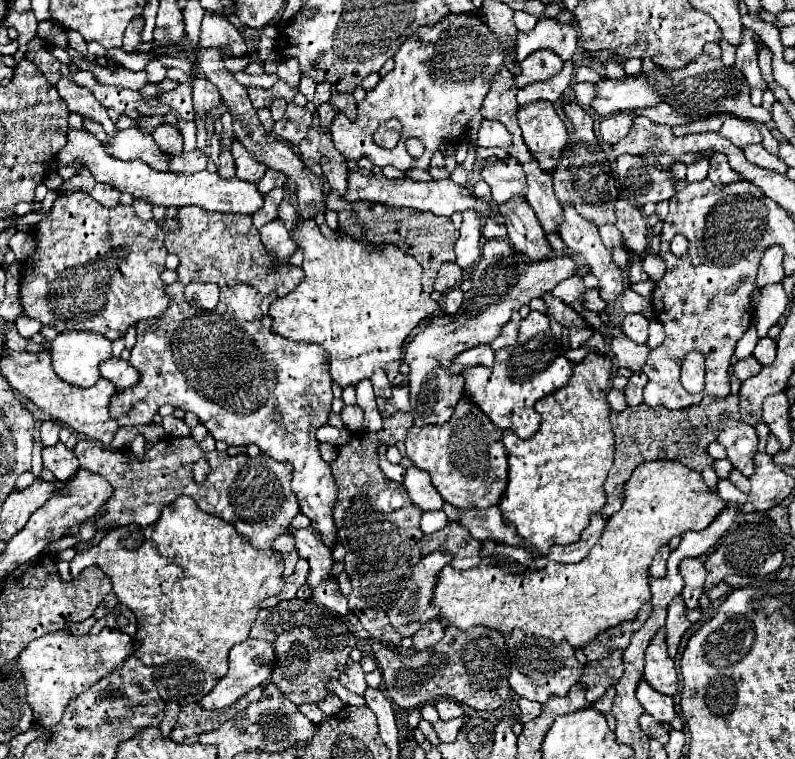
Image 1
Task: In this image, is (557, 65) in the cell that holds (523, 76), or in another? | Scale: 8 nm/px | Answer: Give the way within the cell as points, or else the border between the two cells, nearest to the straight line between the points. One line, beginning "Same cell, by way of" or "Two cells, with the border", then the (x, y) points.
Same cell, by way of (540, 74)

